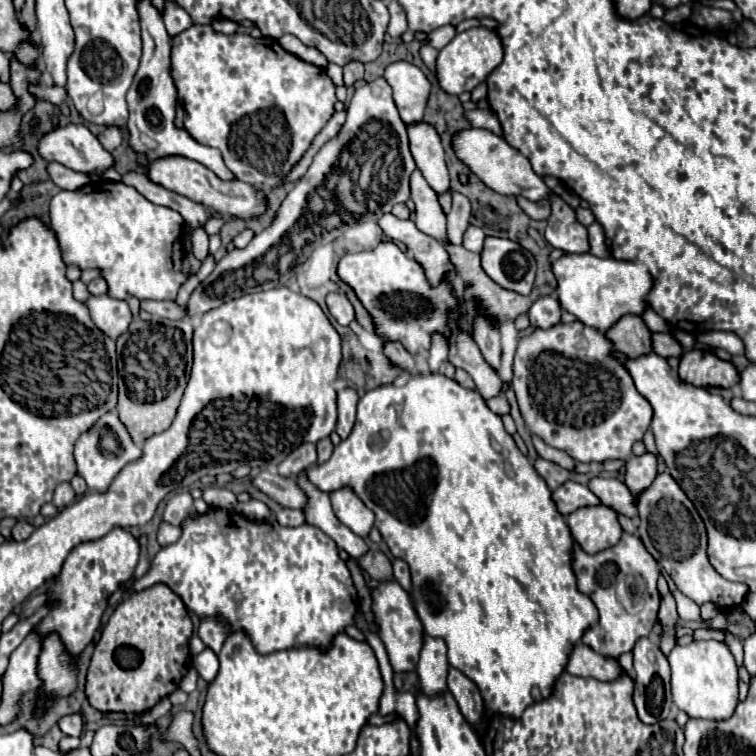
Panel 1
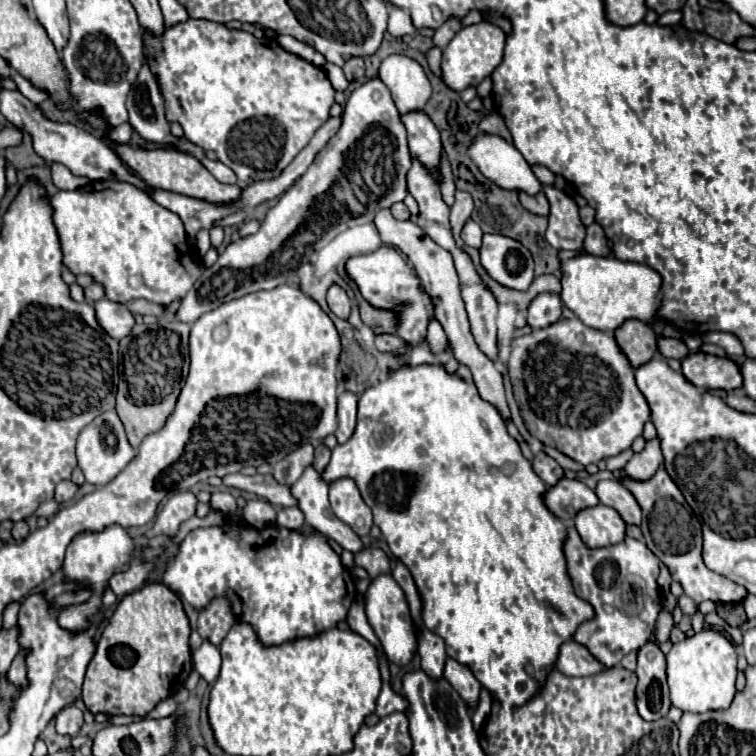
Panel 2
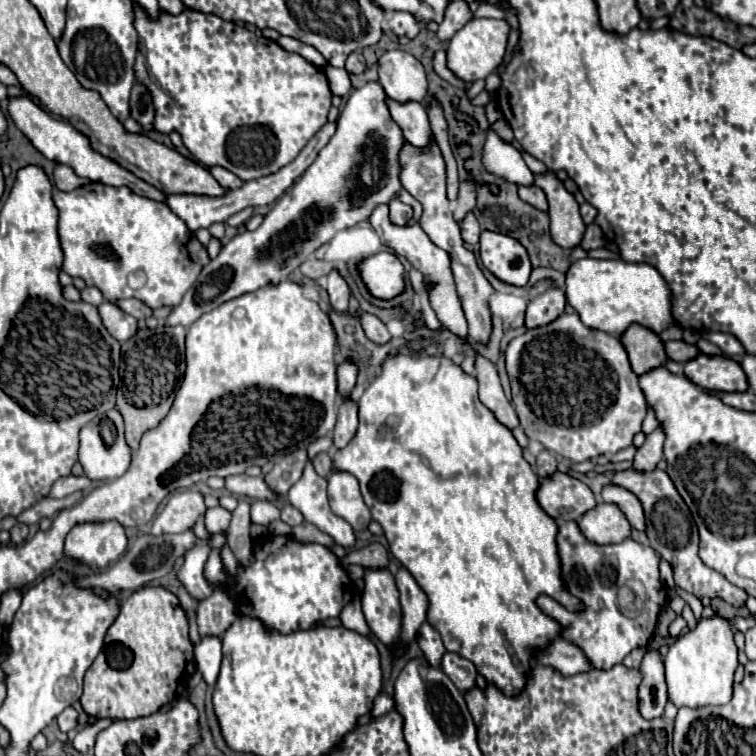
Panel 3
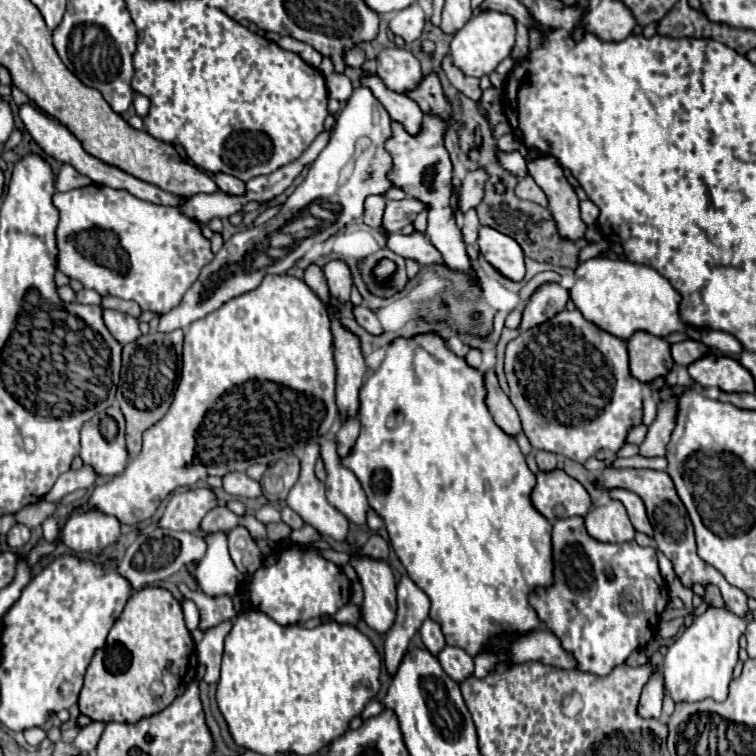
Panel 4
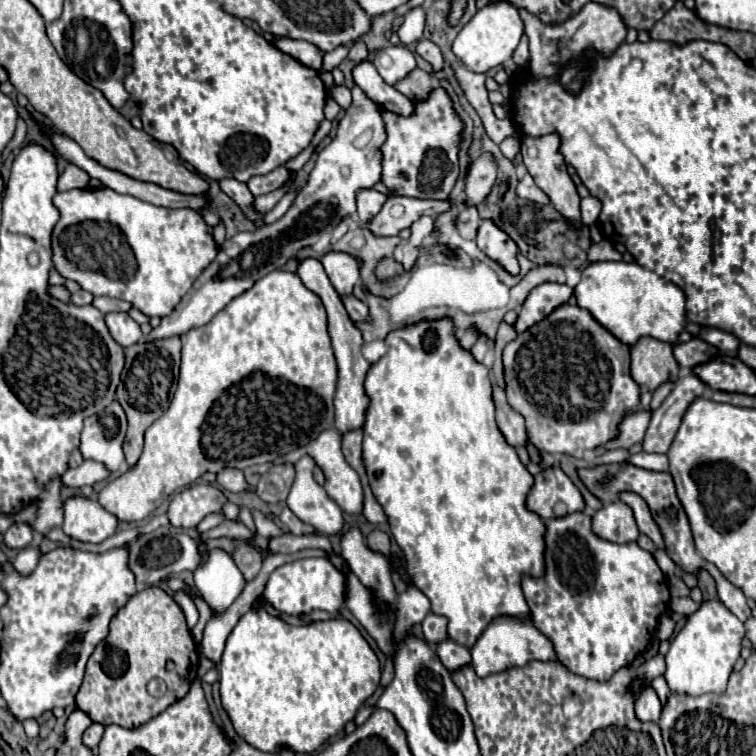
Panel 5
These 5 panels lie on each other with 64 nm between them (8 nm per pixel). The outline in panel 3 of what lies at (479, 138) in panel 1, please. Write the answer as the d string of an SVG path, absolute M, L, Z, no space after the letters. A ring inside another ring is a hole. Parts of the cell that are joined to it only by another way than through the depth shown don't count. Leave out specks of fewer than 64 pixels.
M492 129L488 130L488 136L486 136L482 162L488 172L502 176L504 180L514 182L518 186L520 184L528 186L534 182L534 174L522 160L520 152L512 144L506 144L504 140L500 140L500 136Z

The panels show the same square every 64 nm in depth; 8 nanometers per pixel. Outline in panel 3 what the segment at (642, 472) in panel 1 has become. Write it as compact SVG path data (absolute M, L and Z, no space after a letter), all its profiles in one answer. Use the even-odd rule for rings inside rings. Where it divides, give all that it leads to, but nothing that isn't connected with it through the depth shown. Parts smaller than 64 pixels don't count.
M658 424L658 428L646 436L646 442L638 448L636 456L634 456L634 468L636 470L654 470L656 464L664 458L664 452L662 452L662 446L664 446L664 428Z

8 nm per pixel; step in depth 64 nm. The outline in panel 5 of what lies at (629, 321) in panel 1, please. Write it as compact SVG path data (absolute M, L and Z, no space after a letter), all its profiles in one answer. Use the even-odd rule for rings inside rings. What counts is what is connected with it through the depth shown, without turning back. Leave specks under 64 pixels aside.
M640 338L636 346L630 348L632 352L632 378L654 392L664 382L678 380L678 362L672 354L672 344L654 340L654 338Z

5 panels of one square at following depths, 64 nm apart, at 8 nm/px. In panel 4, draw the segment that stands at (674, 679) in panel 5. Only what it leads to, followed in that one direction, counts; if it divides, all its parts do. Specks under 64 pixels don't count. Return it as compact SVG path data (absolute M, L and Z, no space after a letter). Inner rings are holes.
M708 606L704 614L696 616L694 622L668 646L662 664L662 676L666 690L674 702L696 702L714 698L722 702L728 696L728 682L738 662L738 640L746 630L746 619L738 618L728 608Z

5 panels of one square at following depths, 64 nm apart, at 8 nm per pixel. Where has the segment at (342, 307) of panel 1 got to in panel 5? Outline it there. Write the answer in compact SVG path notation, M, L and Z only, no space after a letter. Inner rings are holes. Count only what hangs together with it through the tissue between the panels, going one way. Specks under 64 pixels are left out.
M326 252L322 256L322 266L340 296L350 294L354 284L360 280L360 258L348 252Z

